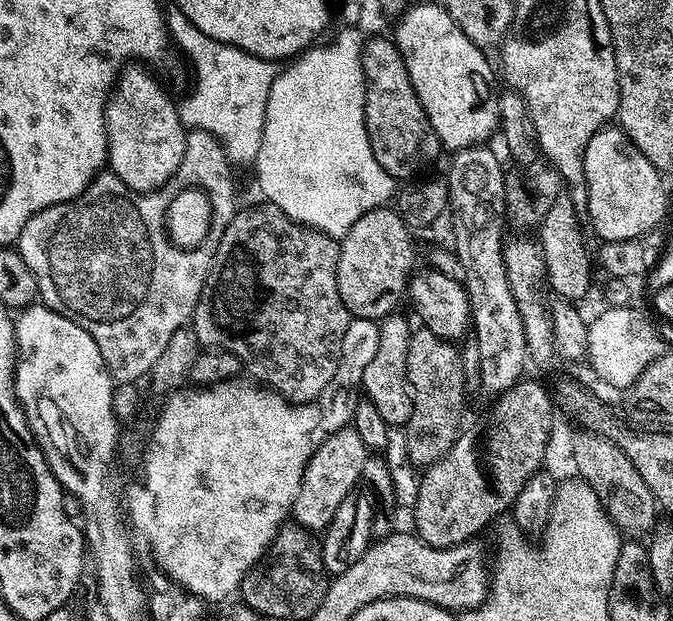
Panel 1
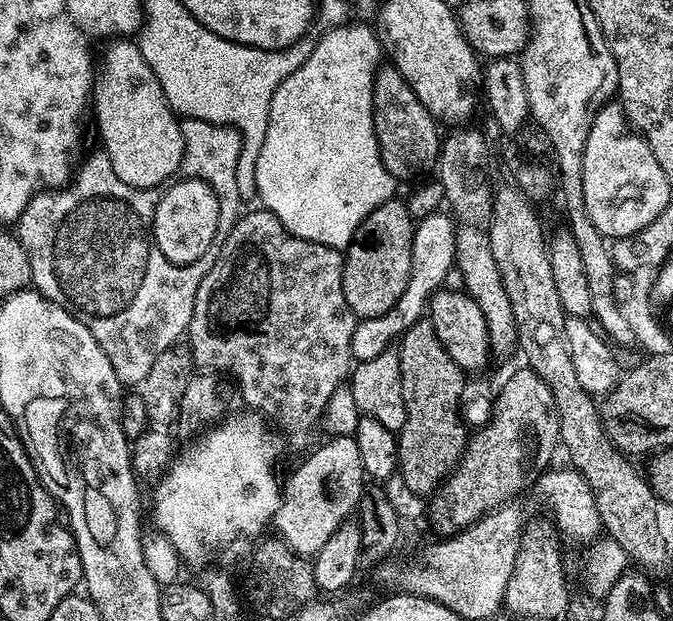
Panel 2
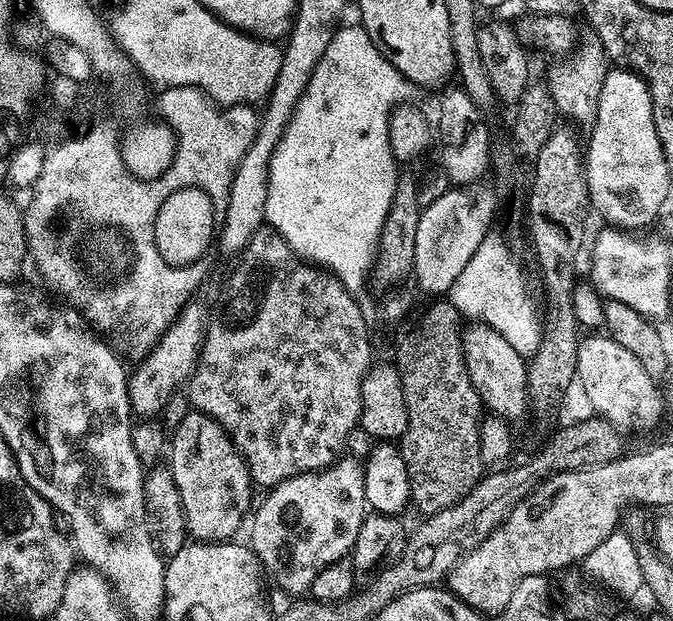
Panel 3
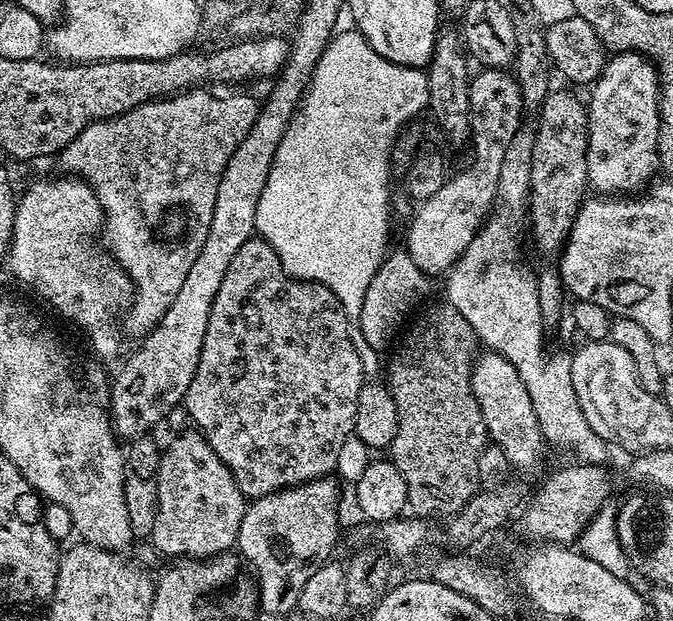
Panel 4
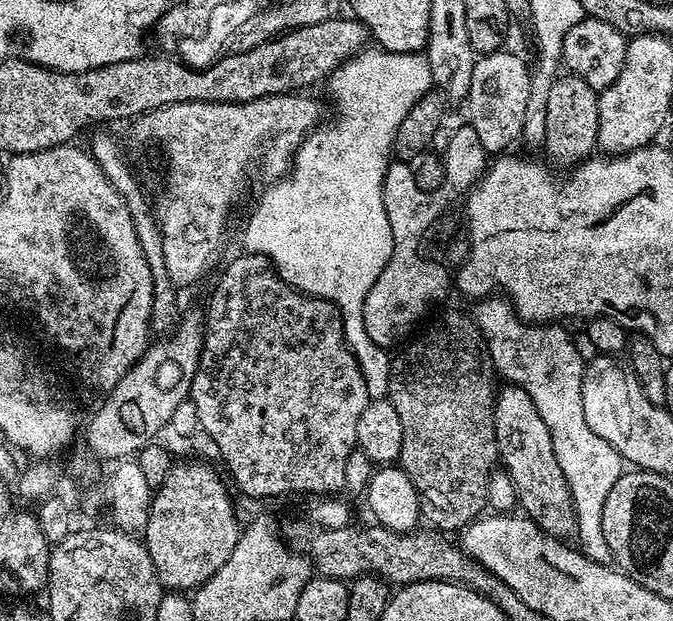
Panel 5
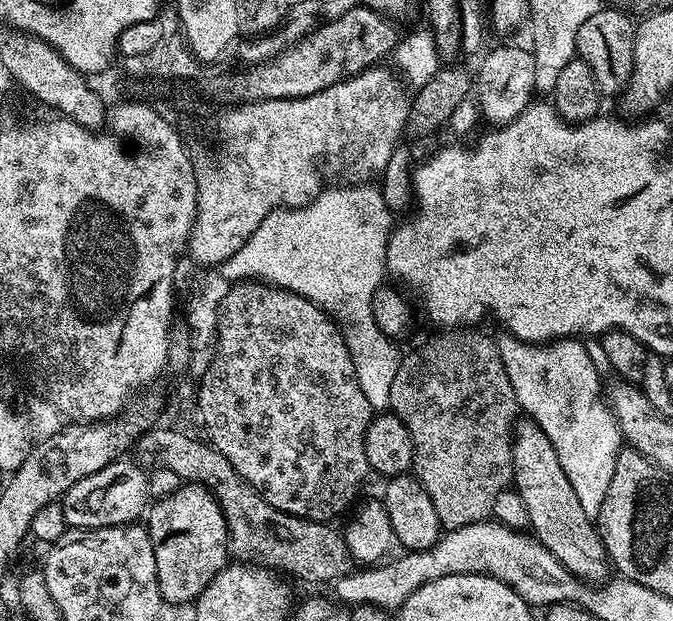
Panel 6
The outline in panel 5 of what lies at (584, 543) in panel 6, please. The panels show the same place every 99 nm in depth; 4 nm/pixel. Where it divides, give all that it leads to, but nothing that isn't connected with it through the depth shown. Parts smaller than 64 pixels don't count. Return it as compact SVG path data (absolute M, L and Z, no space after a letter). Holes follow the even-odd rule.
M505 383L496 393L494 406L494 430L499 459L516 487L523 515L534 521L542 531L554 539L564 542L577 535L576 507L571 490L558 466L554 446L550 442L550 430L538 414L538 406L517 384Z

